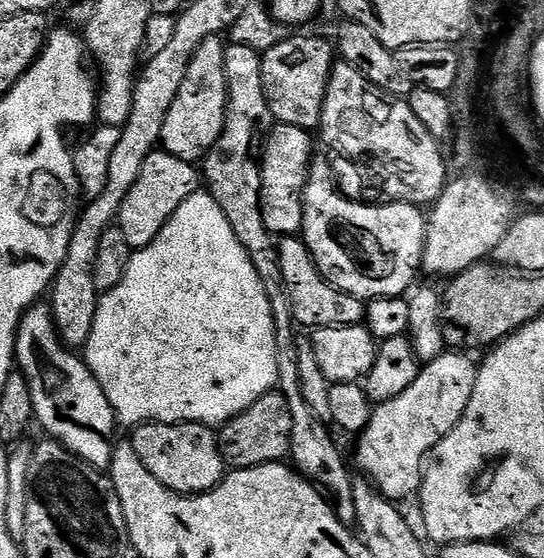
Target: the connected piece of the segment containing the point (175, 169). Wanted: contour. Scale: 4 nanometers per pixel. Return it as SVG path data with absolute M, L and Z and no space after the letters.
M156 151L145 159L141 166L141 175L137 175L137 183L129 187L129 195L125 195L125 203L121 203L121 211L117 218L117 228L125 235L132 250L144 249L161 235L161 227L169 223L173 211L189 199L189 195L200 192L201 173L190 161L182 161L173 155Z

